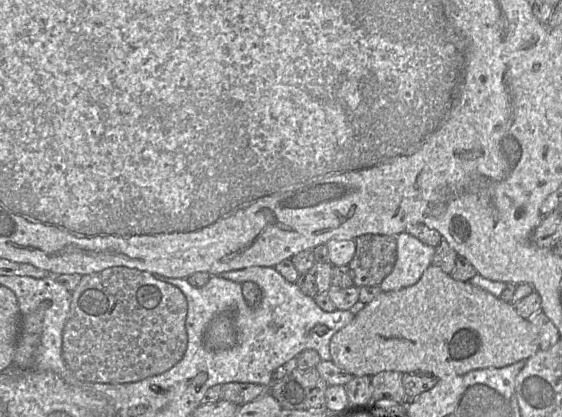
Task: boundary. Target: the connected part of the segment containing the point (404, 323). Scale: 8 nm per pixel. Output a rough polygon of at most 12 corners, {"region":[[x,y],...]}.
{"region":[[434,264],[350,310],[354,377],[464,375],[539,351],[514,304]]}

